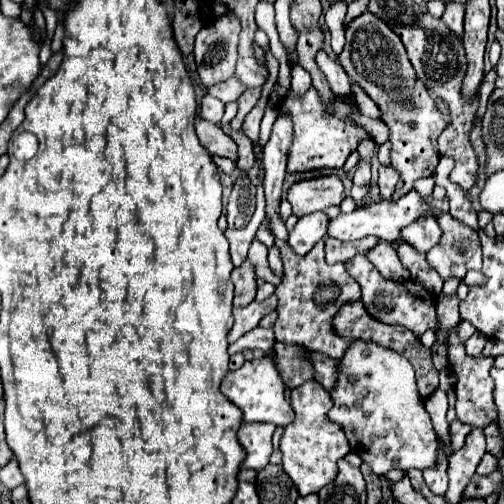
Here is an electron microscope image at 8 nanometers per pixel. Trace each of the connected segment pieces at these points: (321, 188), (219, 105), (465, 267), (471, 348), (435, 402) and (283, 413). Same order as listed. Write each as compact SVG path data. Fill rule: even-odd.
M317 176L295 182L287 190L287 200L295 216L305 216L329 206L339 206L345 198L345 186L337 176Z
M205 94L201 100L201 116L213 124L219 124L219 120L223 116L223 108L225 108L225 104L209 94Z
M441 214L439 216L439 224L443 228L443 238L441 242L427 252L427 262L431 264L431 268L443 278L457 278L463 280L463 276L469 270L481 270L481 244L479 244L479 236L475 230L467 228L465 224L453 220L449 214Z
M475 332L475 334L465 342L467 354L469 354L469 356L479 356L481 350L483 350L483 346L485 346L485 342L487 342L487 336L481 334L481 332Z
M435 390L429 398L425 398L425 406L427 406L427 412L433 420L433 426L437 430L437 434L445 440L445 452L451 454L449 450L449 424L445 420L445 414L447 414L447 396L443 390Z
M261 356L245 362L239 370L229 372L221 382L221 392L243 410L245 422L273 422L277 426L287 426L295 420L295 412L285 398L285 382L277 370L275 356Z

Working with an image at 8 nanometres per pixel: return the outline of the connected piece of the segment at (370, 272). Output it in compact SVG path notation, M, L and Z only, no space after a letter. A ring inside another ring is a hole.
M357 254L353 256L353 260L345 262L345 268L349 272L349 276L353 280L357 280L357 284L361 286L361 300L365 304L365 308L369 310L369 314L385 324L399 324L409 328L415 336L421 336L427 328L437 328L437 316L435 316L435 296L421 288L421 284L413 282L413 280L405 280L405 282L393 282L393 280L385 280L379 270L365 258L365 254Z

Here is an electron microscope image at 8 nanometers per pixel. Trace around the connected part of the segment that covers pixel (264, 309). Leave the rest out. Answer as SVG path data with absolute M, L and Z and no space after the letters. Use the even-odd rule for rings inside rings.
M271 294L267 300L263 302L251 302L249 306L245 308L233 308L233 318L235 318L235 324L229 332L229 342L235 342L237 338L241 338L245 332L253 330L259 320L267 314L271 314L273 310L277 310L277 296Z

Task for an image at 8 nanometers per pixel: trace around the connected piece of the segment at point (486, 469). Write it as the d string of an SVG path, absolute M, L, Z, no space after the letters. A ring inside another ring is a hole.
M487 452L487 454L483 456L483 460L481 460L481 464L477 466L477 472L479 472L479 474L489 474L489 472L493 472L495 468L497 468L497 458Z

